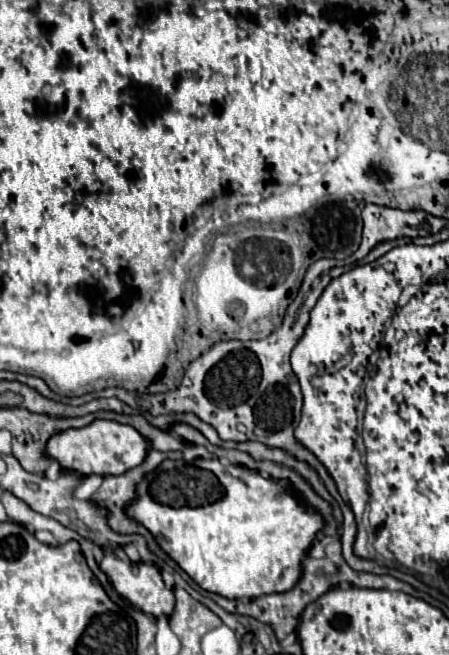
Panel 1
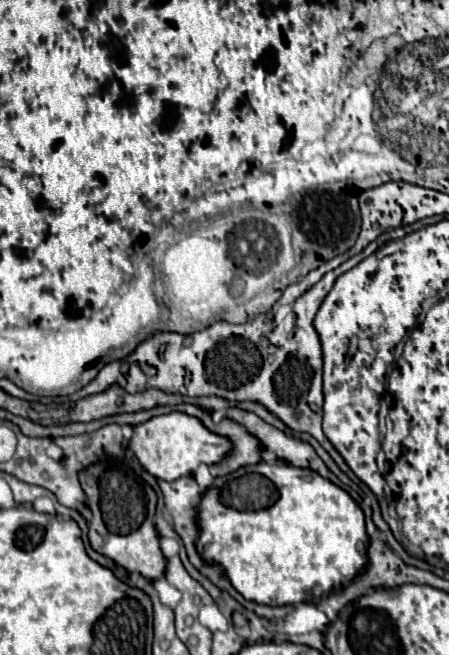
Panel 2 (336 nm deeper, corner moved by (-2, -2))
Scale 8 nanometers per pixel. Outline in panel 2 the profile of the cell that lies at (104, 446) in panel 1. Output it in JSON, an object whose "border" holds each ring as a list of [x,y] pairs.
{"border":[[[168,413],[136,425],[134,437],[130,439],[130,449],[134,451],[140,465],[156,479],[174,481],[184,475],[194,475],[200,463],[218,465],[232,451],[232,441],[224,435],[212,433],[196,417],[190,417],[186,413]]]}

